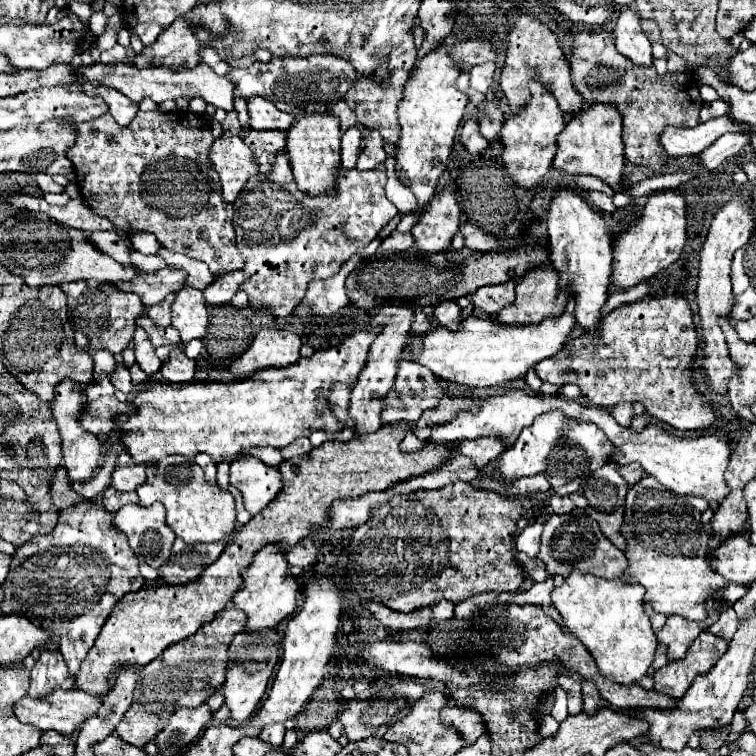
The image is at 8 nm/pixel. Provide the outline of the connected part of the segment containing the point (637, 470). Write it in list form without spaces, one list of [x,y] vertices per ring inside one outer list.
[[[628,464],[628,466],[620,466],[620,474],[630,480],[630,482],[638,482],[644,478],[644,470],[638,464]]]

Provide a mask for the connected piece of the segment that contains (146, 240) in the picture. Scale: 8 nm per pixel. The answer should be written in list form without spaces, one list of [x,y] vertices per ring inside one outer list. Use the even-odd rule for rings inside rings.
[[[148,232],[133,234],[131,242],[135,249],[139,250],[145,255],[157,255],[160,247],[156,237]]]

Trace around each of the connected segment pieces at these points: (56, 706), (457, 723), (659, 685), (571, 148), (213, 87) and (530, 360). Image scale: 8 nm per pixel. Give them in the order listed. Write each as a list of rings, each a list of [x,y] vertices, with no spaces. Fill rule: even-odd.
[[[56,688],[52,694],[48,694],[46,698],[40,698],[40,700],[34,700],[30,696],[24,696],[20,698],[16,704],[14,704],[14,714],[20,722],[24,724],[32,724],[36,728],[40,728],[42,732],[46,730],[56,730],[60,734],[72,734],[82,722],[86,722],[88,718],[92,718],[100,708],[100,698],[96,696],[90,696],[82,690],[60,690]]]
[[[448,704],[448,708],[442,710],[442,720],[444,720],[444,724],[450,724],[460,732],[466,746],[474,744],[486,732],[482,716],[476,714],[476,710],[470,710],[470,708]]]
[[[702,632],[688,648],[684,660],[670,662],[654,674],[654,690],[676,700],[682,698],[684,692],[690,688],[692,680],[702,672],[708,672],[708,668],[712,668],[726,650],[726,640],[710,632]]]
[[[594,104],[576,114],[558,136],[558,152],[552,166],[566,174],[590,174],[612,186],[614,192],[626,192],[624,182],[624,142],[622,116],[610,104]]]
[[[200,58],[196,68],[184,68],[184,70],[170,70],[170,68],[136,68],[132,64],[104,64],[100,60],[92,62],[90,66],[80,66],[76,68],[80,72],[80,78],[88,80],[90,84],[100,84],[114,88],[128,96],[132,102],[140,102],[142,98],[152,98],[156,104],[166,102],[166,100],[176,100],[176,98],[204,98],[208,104],[222,108],[230,112],[234,108],[234,84],[232,80],[214,74],[214,70]]]
[[[568,300],[566,312],[558,318],[542,320],[532,326],[506,326],[494,320],[484,318],[466,318],[462,322],[462,330],[448,332],[444,326],[436,326],[426,336],[420,338],[422,352],[416,358],[406,348],[402,352],[402,360],[416,360],[424,364],[436,378],[446,382],[456,382],[472,388],[496,386],[506,380],[520,380],[526,376],[528,368],[536,366],[540,360],[554,356],[562,350],[568,340],[570,330],[576,326],[574,320],[574,302]]]

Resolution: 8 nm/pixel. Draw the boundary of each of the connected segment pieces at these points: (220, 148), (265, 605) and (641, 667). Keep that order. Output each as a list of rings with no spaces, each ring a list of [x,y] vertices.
[[[238,136],[218,138],[212,144],[210,160],[220,176],[222,196],[226,202],[234,202],[236,196],[242,192],[244,184],[248,182],[248,178],[258,174],[258,164],[250,148]]]
[[[268,544],[260,548],[260,552],[254,556],[252,566],[244,572],[244,588],[234,594],[232,604],[246,612],[248,616],[246,630],[272,628],[272,626],[278,626],[290,614],[294,614],[298,590],[300,588],[296,584],[296,578],[290,572],[286,552],[282,548],[276,548],[276,544]]]
[[[572,572],[562,586],[552,590],[552,604],[560,612],[564,626],[586,646],[600,674],[608,680],[632,684],[652,666],[658,640],[644,612],[644,588],[640,584]]]

